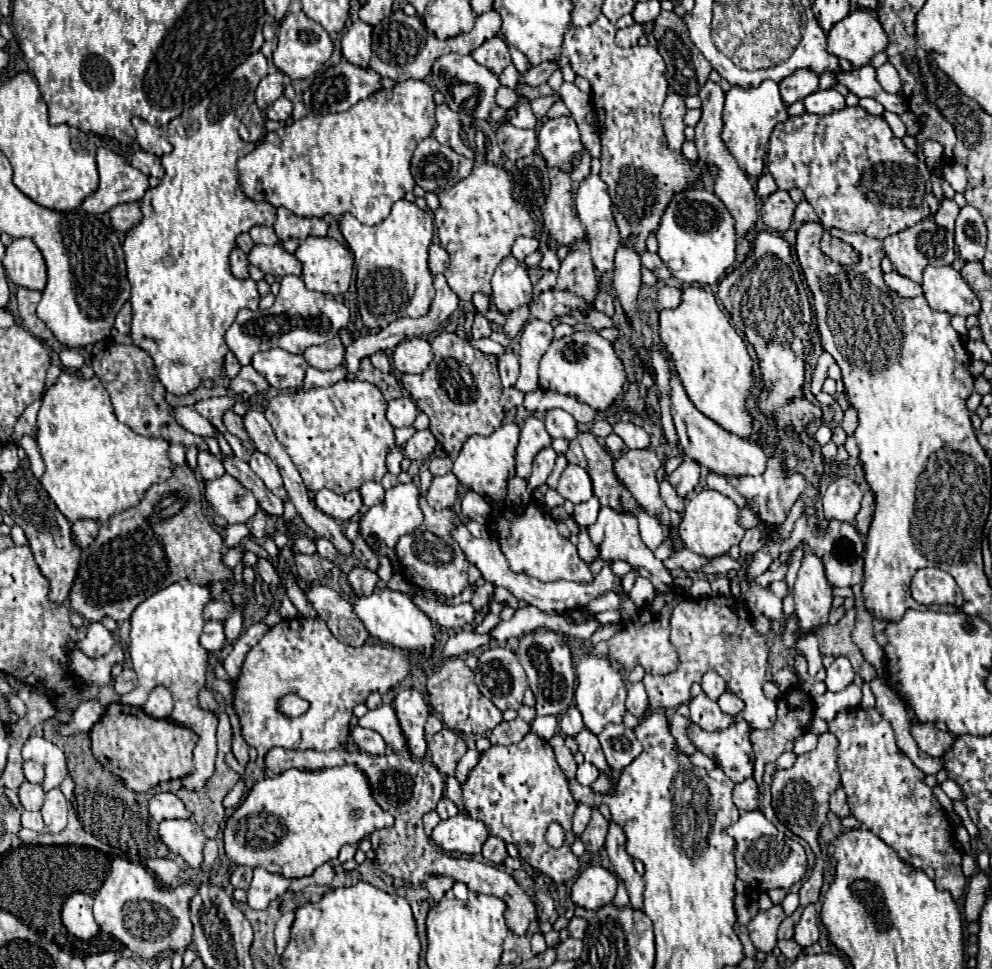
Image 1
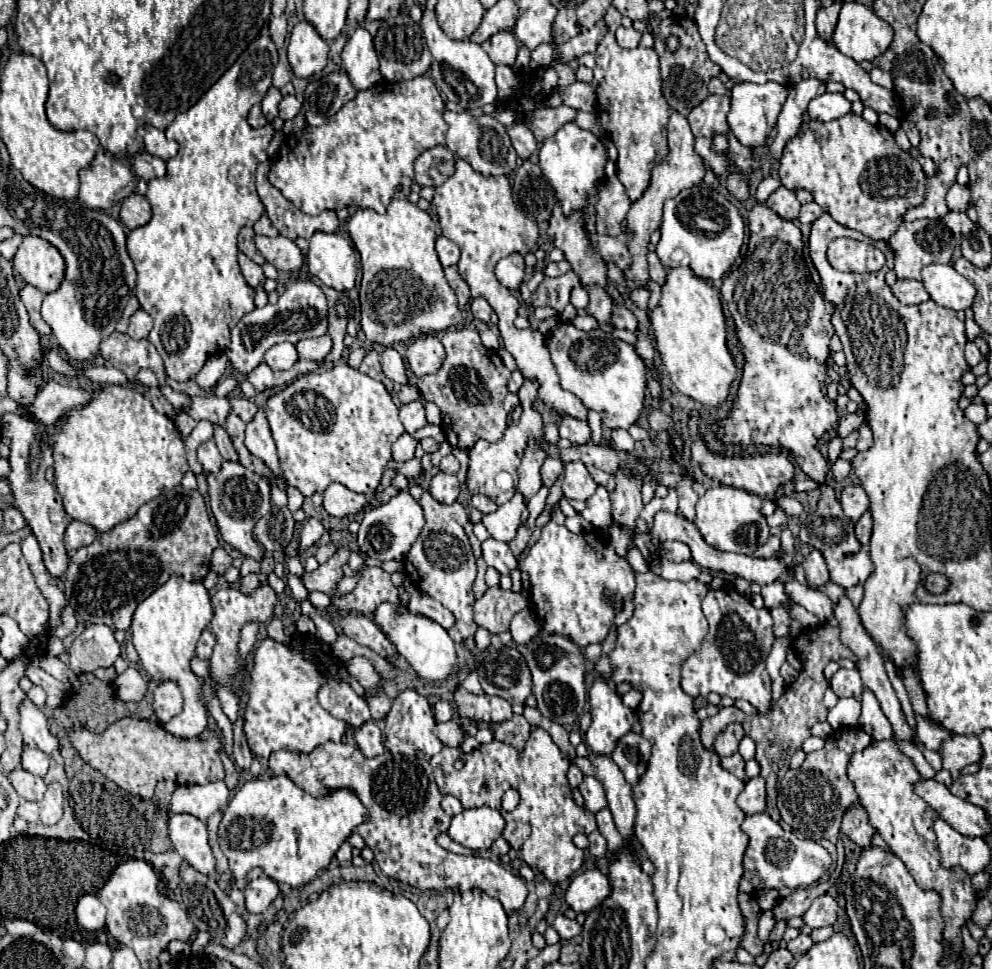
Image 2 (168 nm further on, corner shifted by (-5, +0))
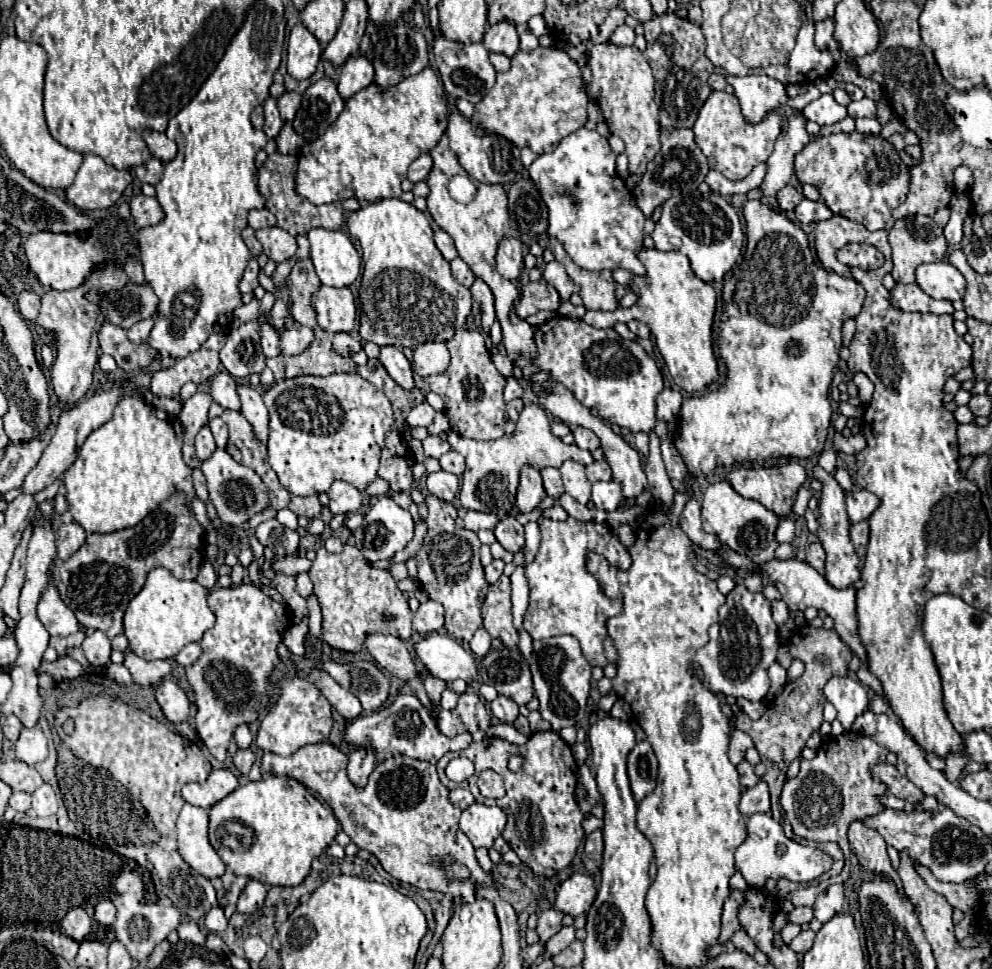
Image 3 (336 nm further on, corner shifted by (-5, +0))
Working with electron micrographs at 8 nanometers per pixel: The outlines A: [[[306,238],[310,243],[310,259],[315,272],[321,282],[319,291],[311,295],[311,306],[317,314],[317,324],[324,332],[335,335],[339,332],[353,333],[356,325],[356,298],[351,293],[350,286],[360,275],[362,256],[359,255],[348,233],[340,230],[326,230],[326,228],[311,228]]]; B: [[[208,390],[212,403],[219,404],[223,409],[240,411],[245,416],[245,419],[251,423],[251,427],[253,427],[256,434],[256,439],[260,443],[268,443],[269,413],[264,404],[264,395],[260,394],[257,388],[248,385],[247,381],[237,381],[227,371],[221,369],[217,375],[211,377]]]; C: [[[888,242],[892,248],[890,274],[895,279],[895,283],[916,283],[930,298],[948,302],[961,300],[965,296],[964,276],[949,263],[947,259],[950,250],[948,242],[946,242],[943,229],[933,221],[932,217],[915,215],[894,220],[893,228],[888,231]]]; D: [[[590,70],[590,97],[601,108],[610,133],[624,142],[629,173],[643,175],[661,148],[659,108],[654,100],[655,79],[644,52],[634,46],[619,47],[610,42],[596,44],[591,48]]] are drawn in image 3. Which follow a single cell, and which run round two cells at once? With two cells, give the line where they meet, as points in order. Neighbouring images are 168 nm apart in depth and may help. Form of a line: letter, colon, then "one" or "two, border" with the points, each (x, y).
A: two, border (321, 285), (335, 287), (348, 287)
B: two, border (238, 381), (236, 383), (236, 392), (240, 410)
C: two, border (946, 258), (922, 263), (914, 271), (915, 282)
D: one

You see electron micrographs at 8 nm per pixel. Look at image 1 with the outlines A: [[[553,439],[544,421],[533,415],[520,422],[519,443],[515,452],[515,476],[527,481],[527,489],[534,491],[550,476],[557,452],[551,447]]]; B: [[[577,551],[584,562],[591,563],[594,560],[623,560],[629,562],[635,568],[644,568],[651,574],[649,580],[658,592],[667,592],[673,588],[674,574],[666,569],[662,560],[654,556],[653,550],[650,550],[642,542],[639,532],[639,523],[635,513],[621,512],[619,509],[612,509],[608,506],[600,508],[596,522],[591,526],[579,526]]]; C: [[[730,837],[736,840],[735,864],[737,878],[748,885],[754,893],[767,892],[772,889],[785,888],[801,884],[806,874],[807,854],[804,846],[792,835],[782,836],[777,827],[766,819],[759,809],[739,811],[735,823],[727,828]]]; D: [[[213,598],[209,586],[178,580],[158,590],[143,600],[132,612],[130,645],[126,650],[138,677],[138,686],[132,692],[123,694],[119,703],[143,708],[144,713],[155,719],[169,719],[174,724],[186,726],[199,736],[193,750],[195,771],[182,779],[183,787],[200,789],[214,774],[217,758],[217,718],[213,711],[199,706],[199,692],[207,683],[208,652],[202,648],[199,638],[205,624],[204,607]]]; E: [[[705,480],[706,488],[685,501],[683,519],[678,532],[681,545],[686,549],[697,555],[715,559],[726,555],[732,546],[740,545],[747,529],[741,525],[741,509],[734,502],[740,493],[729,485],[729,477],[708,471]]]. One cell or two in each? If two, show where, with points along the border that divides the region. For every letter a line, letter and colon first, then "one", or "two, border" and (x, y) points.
A: two, border (550, 446), (547, 445), (535, 456), (532, 462), (531, 474), (527, 480)
B: two, border (587, 527), (586, 531), (597, 548), (600, 558)
C: one
D: two, border (143, 707), (149, 692), (161, 684), (172, 698), (173, 705), (169, 718)
E: two, border (706, 486), (716, 489), (733, 500)

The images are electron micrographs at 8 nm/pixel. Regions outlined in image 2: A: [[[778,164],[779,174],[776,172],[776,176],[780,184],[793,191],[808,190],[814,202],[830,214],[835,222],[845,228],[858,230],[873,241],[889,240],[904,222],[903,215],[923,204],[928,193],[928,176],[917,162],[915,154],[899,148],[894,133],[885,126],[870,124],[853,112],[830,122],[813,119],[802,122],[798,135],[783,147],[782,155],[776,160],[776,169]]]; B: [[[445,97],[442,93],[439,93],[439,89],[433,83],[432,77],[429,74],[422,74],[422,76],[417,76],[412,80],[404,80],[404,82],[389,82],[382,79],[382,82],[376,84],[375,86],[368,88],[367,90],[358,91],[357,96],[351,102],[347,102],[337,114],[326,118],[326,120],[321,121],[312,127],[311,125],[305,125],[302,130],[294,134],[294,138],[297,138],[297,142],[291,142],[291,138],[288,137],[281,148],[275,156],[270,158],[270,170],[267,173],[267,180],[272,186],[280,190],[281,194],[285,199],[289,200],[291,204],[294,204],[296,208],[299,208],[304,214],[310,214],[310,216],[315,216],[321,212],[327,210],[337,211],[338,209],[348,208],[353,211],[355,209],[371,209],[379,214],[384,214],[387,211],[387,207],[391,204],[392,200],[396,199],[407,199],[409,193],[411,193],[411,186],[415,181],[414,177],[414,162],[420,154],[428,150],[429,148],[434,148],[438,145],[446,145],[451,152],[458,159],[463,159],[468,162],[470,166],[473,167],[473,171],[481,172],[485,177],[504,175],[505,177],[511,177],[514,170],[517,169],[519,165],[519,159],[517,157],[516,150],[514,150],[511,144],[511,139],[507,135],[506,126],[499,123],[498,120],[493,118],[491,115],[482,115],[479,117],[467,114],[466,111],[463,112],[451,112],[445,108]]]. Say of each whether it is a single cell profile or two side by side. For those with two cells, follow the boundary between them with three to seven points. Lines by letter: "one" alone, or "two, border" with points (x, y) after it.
A: one
B: two, border (446, 110), (443, 113), (443, 119), (447, 125), (444, 133), (444, 144)

